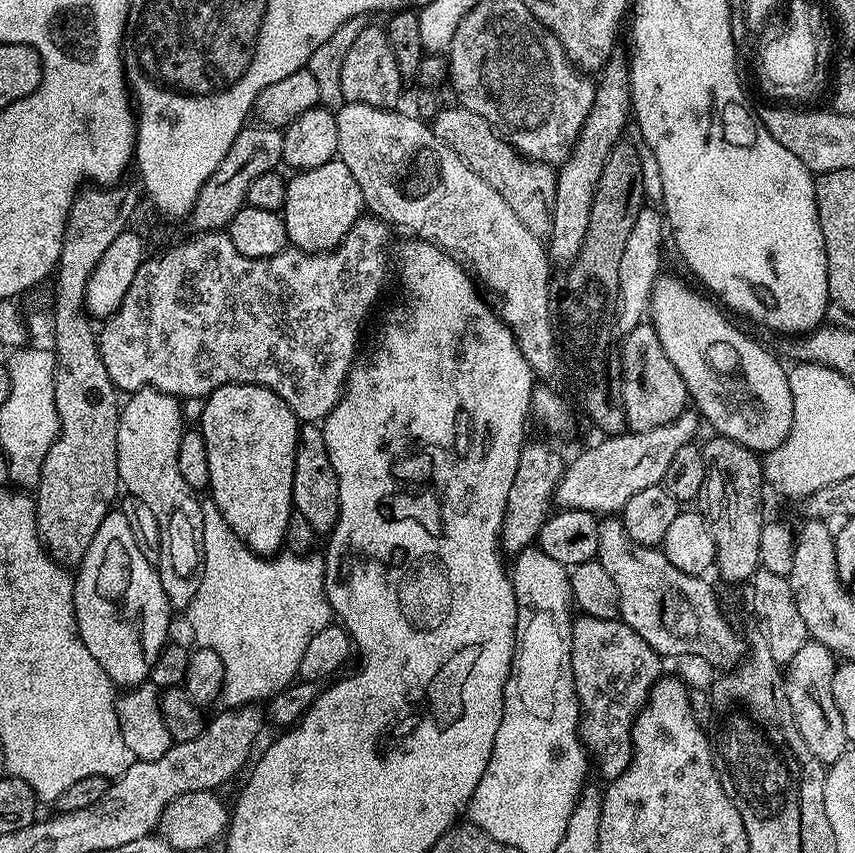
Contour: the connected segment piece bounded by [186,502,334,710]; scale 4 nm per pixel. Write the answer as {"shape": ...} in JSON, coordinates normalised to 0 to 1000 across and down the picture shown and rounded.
{"shape":[[[247,589],[236,594],[236,640],[239,667],[234,669],[232,696],[227,696],[225,709],[218,715],[225,746],[233,758],[250,762],[250,767],[260,771],[262,803],[256,819],[262,821],[261,829],[268,832],[287,830],[290,825],[303,826],[332,810],[350,794],[353,767],[363,748],[389,730],[391,719],[379,691],[379,653],[336,645],[316,653],[304,652],[269,621],[255,593]]]}

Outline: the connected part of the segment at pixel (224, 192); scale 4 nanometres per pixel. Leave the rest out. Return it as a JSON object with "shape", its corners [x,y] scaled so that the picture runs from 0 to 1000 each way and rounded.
{"shape":[[[303,143],[291,144],[274,162],[264,185],[246,204],[246,209],[236,218],[236,223],[229,233],[222,250],[222,259],[229,270],[262,270],[267,261],[278,251],[278,246],[287,243],[290,232],[290,219],[297,209],[312,202],[322,202],[329,196],[332,182],[330,181],[330,166],[332,156],[326,150],[317,150],[315,145]]]}

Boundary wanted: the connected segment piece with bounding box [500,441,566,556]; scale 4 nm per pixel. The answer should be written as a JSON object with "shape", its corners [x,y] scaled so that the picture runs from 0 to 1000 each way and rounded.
{"shape":[[[622,517],[614,519],[608,530],[601,564],[596,567],[595,583],[592,586],[592,603],[588,605],[588,621],[585,624],[586,644],[593,651],[602,652],[611,644],[621,641],[628,634],[661,547],[662,542],[657,539],[656,532],[643,522]]]}

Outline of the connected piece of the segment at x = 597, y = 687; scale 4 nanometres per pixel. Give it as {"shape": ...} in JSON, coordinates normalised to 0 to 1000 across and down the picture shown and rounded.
{"shape":[[[680,721],[669,728],[669,784],[671,785],[671,800],[674,801],[674,817],[678,819],[678,871],[683,873],[689,887],[695,892],[695,900],[708,910],[708,916],[715,917],[723,913],[732,903],[732,898],[737,898],[739,892],[739,848],[744,844],[744,838],[757,823],[763,805],[774,791],[772,784],[774,770],[772,766],[766,764],[761,757],[751,748],[746,748],[746,743],[729,727],[722,725],[719,727],[696,727],[694,722]]]}

